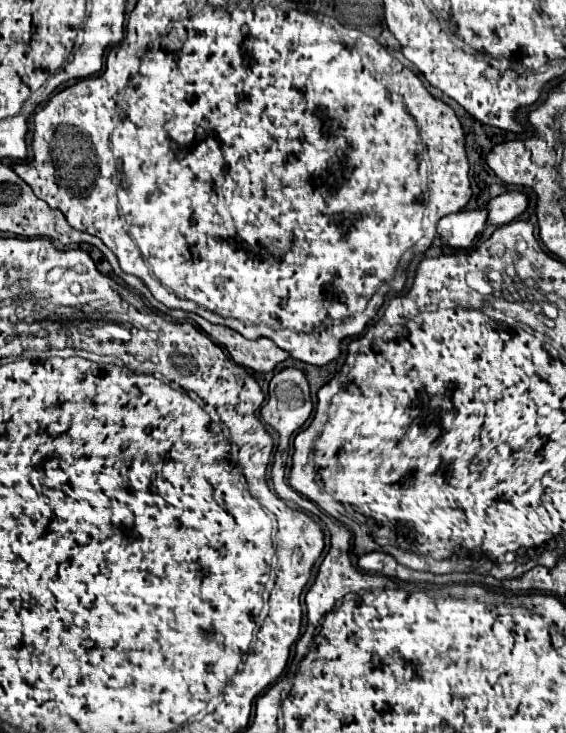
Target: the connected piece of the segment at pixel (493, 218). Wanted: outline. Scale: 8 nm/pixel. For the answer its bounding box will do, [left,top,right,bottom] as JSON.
[488,191,528,225]

